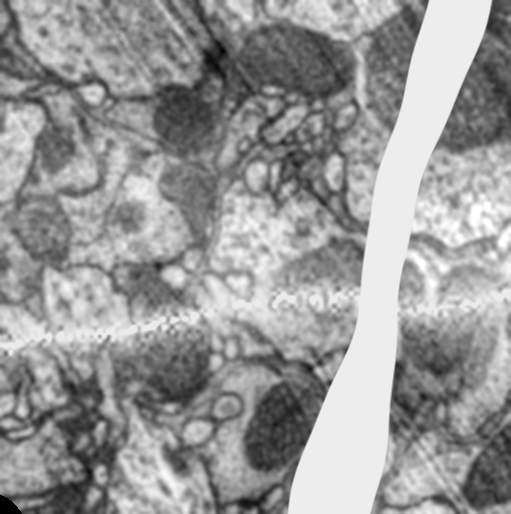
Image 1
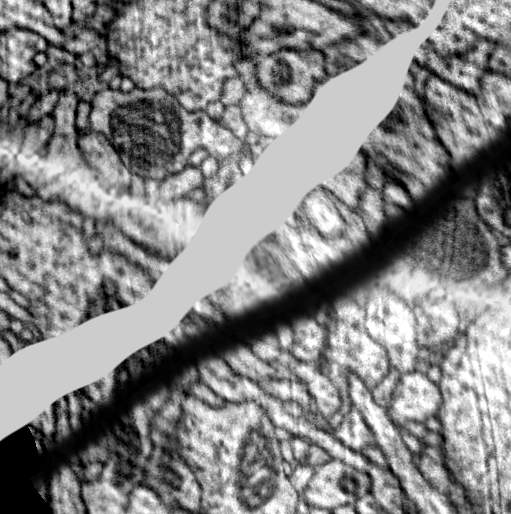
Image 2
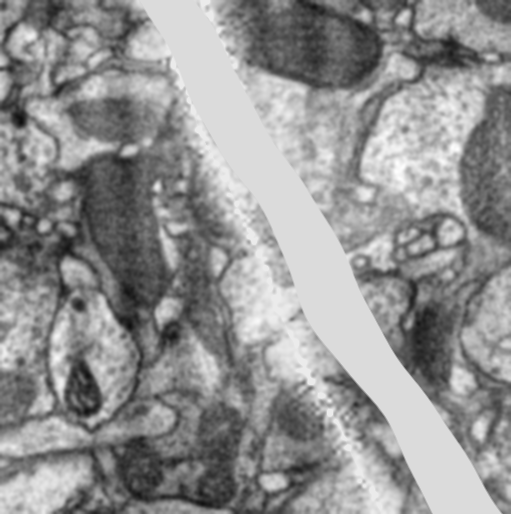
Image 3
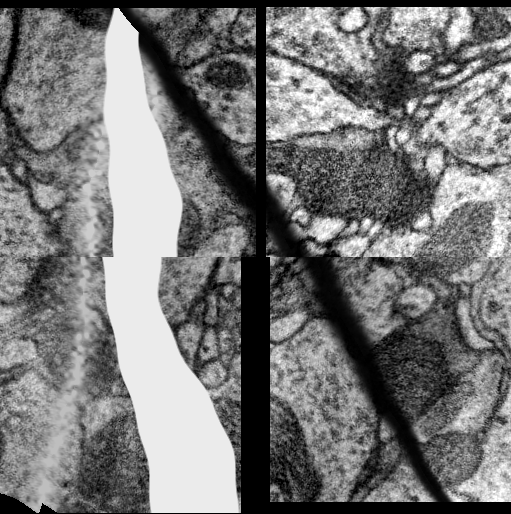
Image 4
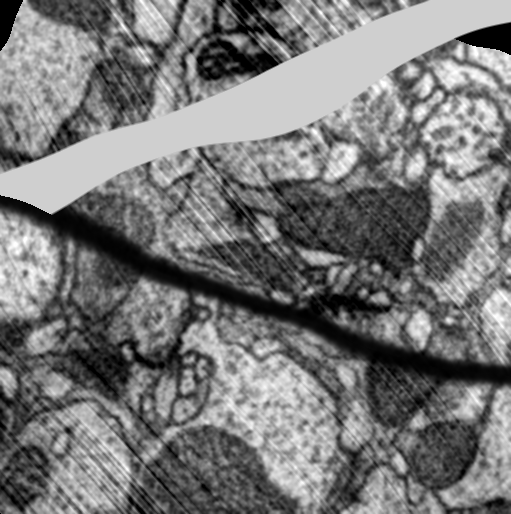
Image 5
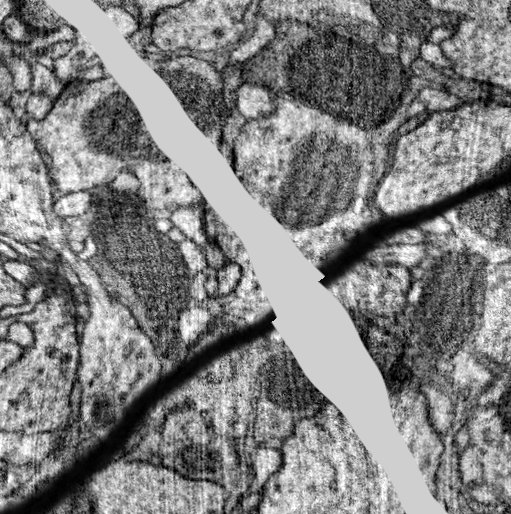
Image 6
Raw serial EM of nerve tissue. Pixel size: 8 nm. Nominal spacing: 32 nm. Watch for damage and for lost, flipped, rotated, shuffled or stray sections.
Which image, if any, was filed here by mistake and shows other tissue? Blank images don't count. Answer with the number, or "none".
2

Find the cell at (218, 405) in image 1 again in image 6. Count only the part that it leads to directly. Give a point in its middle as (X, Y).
(125, 183)

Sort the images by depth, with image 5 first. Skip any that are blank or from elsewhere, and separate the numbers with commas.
5, 3, 4, 6, 1

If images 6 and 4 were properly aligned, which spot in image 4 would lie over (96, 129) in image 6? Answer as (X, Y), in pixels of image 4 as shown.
(473, 217)

